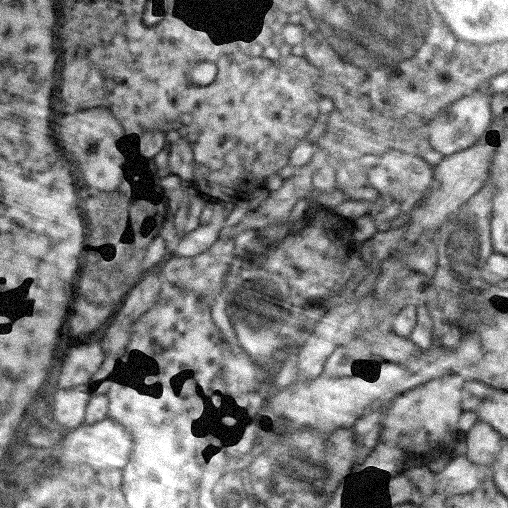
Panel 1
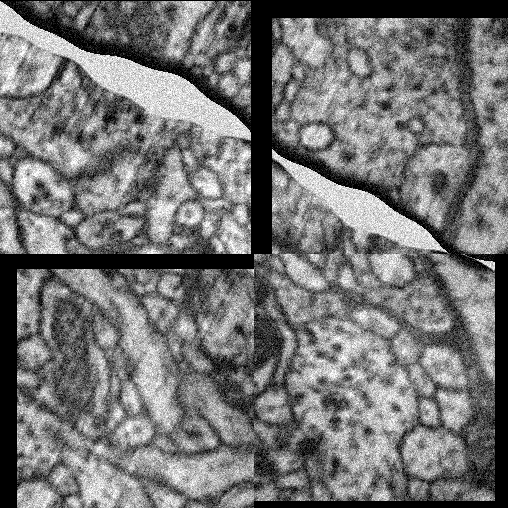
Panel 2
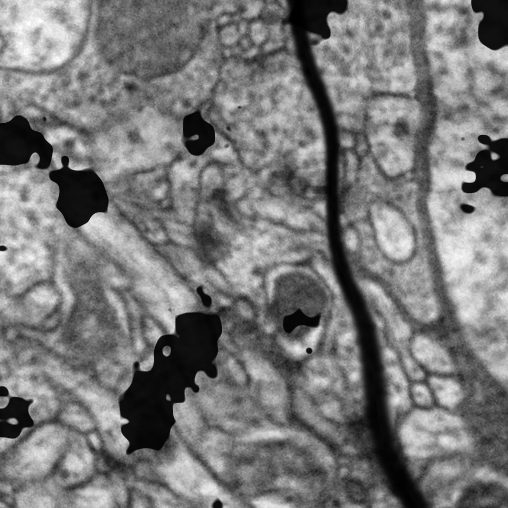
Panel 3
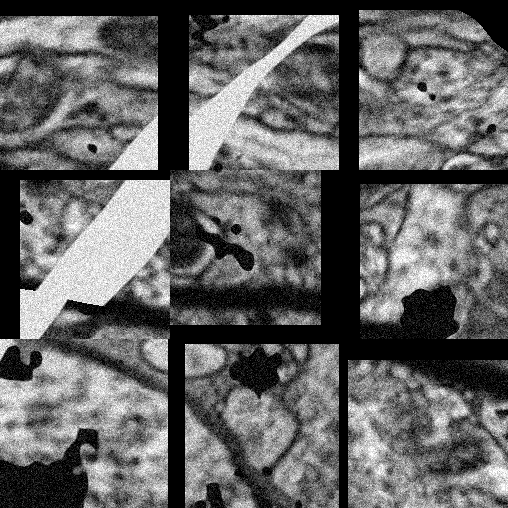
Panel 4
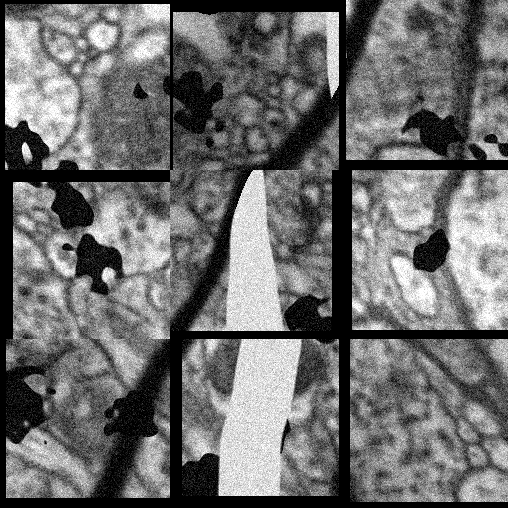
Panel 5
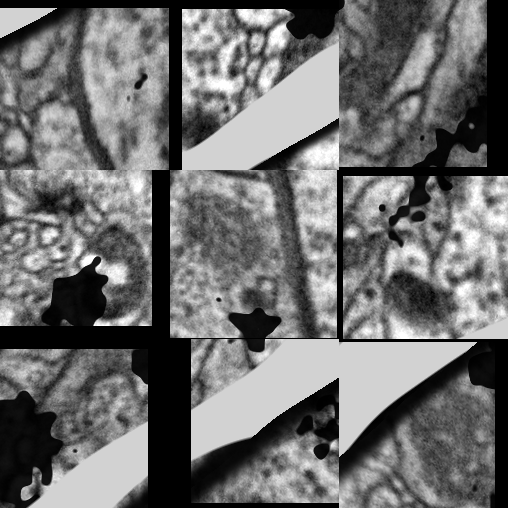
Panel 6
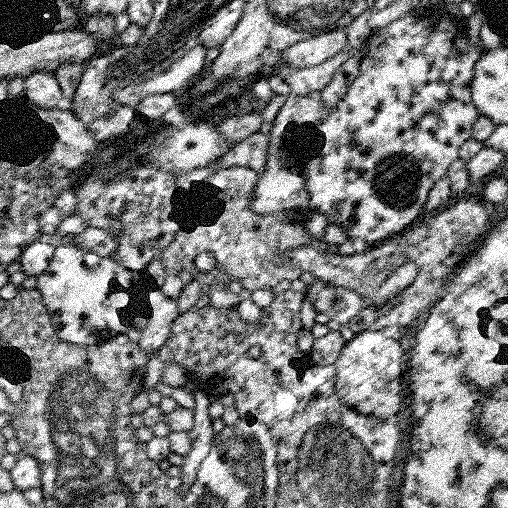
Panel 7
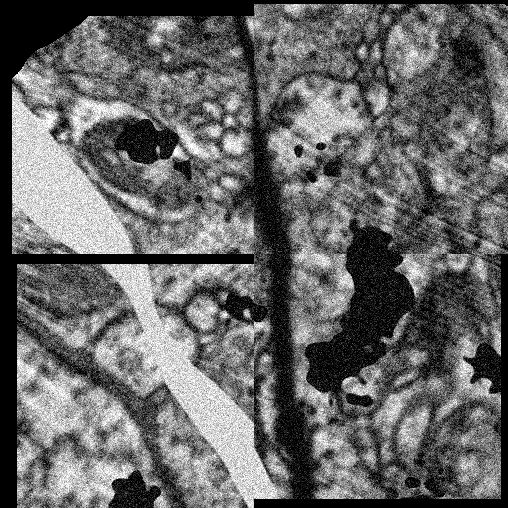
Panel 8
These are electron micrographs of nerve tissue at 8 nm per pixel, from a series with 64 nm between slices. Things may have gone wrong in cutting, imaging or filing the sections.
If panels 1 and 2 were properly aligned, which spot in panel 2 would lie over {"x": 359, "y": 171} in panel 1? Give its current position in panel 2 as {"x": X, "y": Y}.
{"x": 152, "y": 216}

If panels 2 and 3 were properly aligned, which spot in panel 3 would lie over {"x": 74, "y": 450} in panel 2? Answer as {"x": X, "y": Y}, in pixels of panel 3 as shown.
{"x": 92, "y": 388}

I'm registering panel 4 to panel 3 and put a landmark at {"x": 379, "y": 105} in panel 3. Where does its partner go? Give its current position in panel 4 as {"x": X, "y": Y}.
{"x": 285, "y": 433}

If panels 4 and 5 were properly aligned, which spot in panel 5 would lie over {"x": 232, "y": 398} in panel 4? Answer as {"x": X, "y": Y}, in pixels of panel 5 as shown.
{"x": 414, "y": 226}

